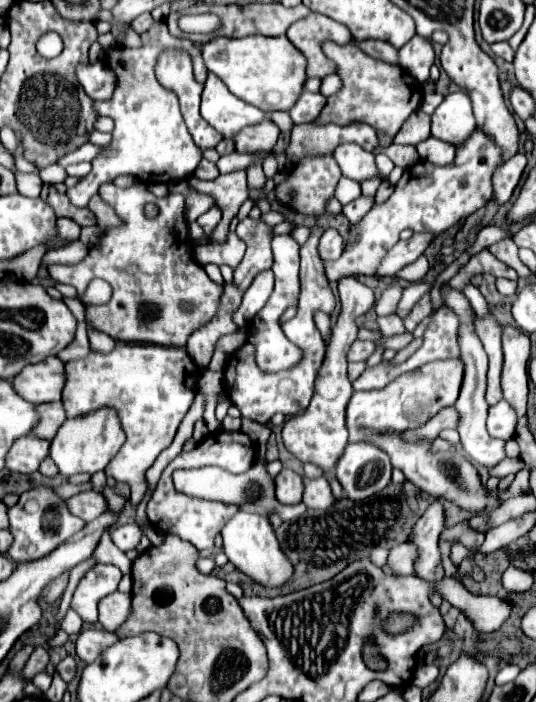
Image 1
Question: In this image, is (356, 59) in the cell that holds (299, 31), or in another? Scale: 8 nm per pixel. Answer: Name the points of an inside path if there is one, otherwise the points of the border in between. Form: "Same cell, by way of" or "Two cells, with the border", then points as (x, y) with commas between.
Two cells, with the border (337, 74), (338, 67), (331, 58), (324, 54), (322, 44), (326, 40), (331, 40), (341, 45), (353, 41)

